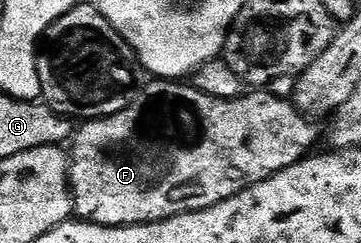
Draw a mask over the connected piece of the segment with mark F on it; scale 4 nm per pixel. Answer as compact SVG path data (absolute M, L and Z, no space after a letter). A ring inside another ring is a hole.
M158 78L152 79L150 82L152 84L144 83L136 91L134 100L125 110L112 116L102 116L99 120L88 120L74 133L73 143L69 148L69 187L73 212L78 219L88 220L91 224L101 226L133 226L173 218L177 214L205 210L209 206L217 206L225 198L233 198L233 194L241 194L241 190L251 188L257 182L293 166L297 161L304 159L314 149L311 147L321 140L319 124L314 119L304 116L290 99L274 97L266 90L251 90L237 97L236 100L226 100L225 98L213 98L209 94L201 94L201 90L197 90L187 82Z

